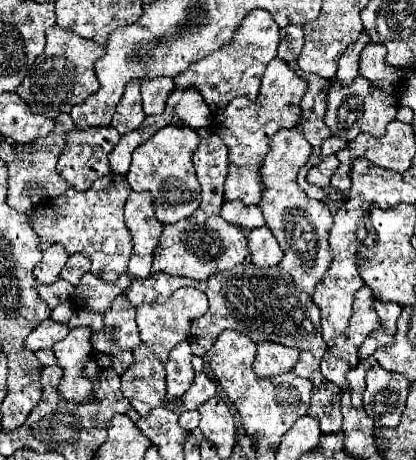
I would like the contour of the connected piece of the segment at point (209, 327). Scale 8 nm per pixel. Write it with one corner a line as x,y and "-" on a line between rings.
251,265
251,269
237,267
231,269
229,273
215,273
207,281
195,281
195,279
185,279
185,277
173,277
167,273
155,273
147,279
133,279
129,289
125,291
127,301
137,307
141,303
161,303
169,299
169,295
177,287
195,287
203,291
209,299
209,311
207,311
207,323
193,323
191,333
189,333
189,343
195,355
205,355
215,339
219,337
221,331
233,329
239,331
247,337
251,337
255,343
259,341
277,341
289,347
297,347
301,351
301,357
295,365
295,373
309,379
313,383
313,393
311,393
311,409
309,415
317,417
321,421
321,431
323,433
337,433
341,431
341,395
343,391
337,389
331,381
327,381
321,375
321,359
327,353
327,345
321,337
321,323
319,323
319,309
311,301
307,293
301,293
289,281
287,273
281,273
279,267
273,269
257,269

